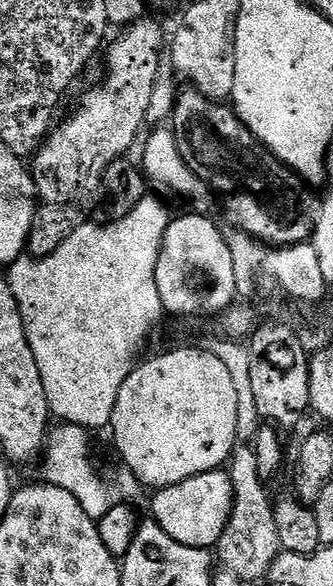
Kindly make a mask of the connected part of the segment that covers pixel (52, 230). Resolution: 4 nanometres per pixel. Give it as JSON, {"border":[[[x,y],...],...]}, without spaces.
{"border":[[[142,18],[133,21],[113,45],[110,43],[109,57],[105,60],[105,77],[81,100],[81,105],[50,131],[47,139],[37,149],[31,160],[31,173],[37,187],[37,212],[34,214],[33,228],[30,230],[27,245],[28,255],[34,258],[49,256],[79,226],[90,223],[97,199],[102,199],[105,171],[111,162],[128,157],[129,147],[137,140],[141,126],[147,122],[153,87],[162,71],[161,47],[166,47],[167,32],[161,29],[157,20]]]}

